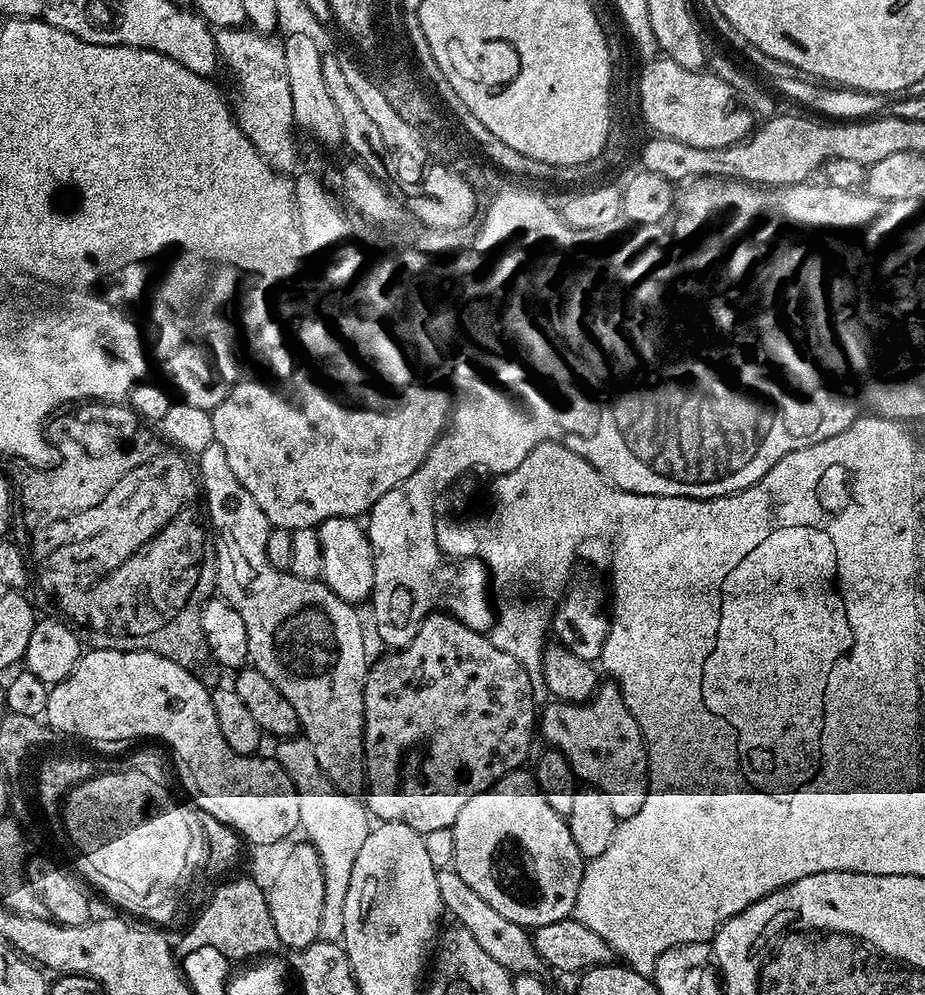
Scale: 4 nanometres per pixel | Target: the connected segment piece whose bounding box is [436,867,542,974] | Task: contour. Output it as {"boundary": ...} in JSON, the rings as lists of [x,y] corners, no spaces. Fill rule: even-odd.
{"boundary":[[[451,867],[439,869],[436,877],[445,913],[449,917],[452,915],[451,919],[455,923],[470,930],[478,946],[482,946],[482,950],[486,950],[486,954],[490,954],[490,958],[494,958],[498,966],[508,969],[513,974],[536,974],[541,971],[539,968],[542,968],[542,961],[536,952],[529,929],[518,922],[510,922],[510,918],[503,914],[498,914],[498,910],[494,910],[494,906],[490,906],[486,898],[478,898],[478,894],[474,894],[474,890],[470,890],[470,886],[466,886],[466,882],[462,882],[462,878]]]}

